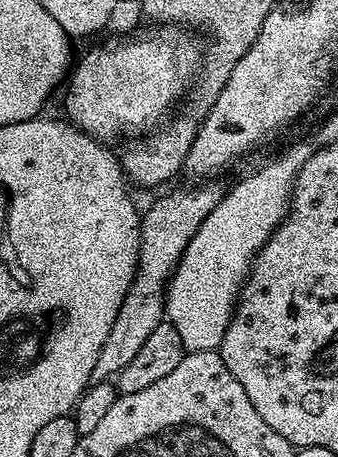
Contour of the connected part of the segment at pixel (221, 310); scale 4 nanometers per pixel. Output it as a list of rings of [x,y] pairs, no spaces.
[[[301,143],[286,155],[271,160],[266,167],[251,172],[246,179],[239,180],[224,192],[215,209],[207,214],[198,232],[191,237],[168,282],[165,305],[168,322],[179,329],[186,352],[220,348],[253,259],[288,215],[293,183],[310,154],[311,147]]]

